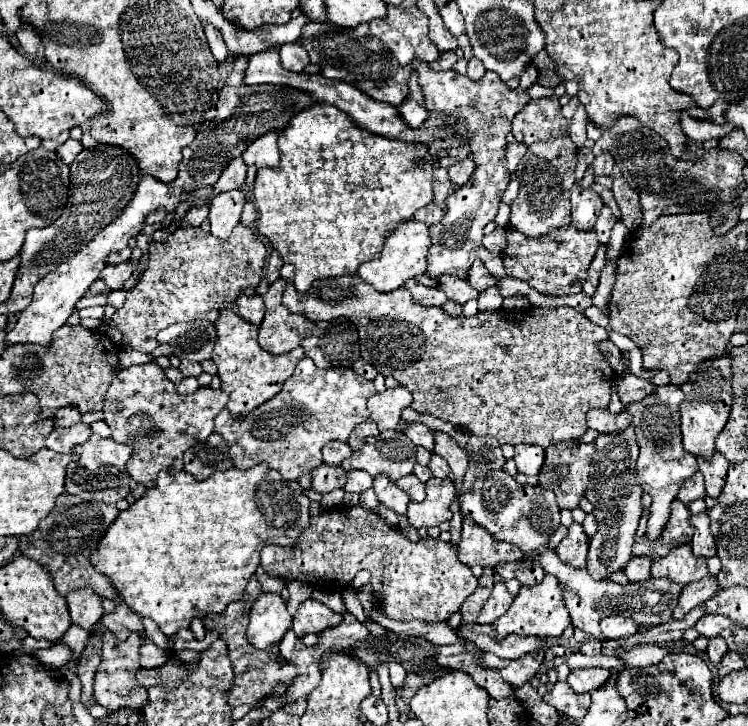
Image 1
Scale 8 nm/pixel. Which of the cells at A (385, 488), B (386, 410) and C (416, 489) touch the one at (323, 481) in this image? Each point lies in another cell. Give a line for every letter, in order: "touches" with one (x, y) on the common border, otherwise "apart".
A: apart
B: apart
C: apart

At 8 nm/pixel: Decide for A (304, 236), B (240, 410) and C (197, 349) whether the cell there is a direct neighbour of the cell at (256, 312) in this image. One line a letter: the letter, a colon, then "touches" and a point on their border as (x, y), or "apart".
A: apart
B: touches (247, 320)
C: apart

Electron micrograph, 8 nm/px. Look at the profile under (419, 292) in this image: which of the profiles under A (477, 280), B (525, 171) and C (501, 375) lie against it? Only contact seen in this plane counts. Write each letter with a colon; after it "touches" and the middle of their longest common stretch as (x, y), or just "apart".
A: apart
B: apart
C: touches (416, 302)

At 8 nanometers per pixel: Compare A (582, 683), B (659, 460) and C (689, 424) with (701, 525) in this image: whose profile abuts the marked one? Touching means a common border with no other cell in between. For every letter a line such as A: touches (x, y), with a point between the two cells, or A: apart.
A: apart
B: apart
C: apart

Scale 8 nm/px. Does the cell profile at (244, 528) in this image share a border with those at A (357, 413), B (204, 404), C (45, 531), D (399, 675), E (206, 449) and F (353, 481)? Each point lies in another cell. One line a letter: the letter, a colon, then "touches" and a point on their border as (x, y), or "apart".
A: touches (269, 468)
B: touches (165, 472)
C: touches (95, 567)
D: apart
E: touches (206, 476)
F: apart

